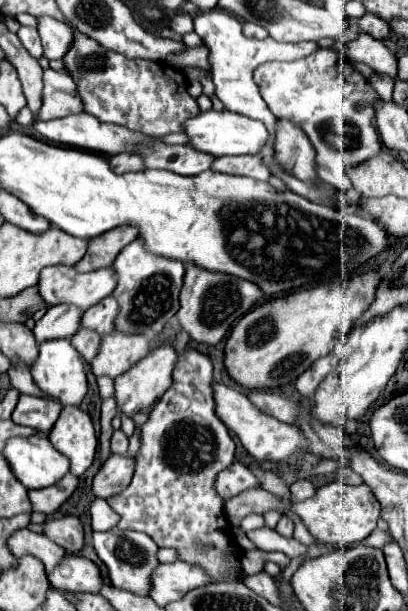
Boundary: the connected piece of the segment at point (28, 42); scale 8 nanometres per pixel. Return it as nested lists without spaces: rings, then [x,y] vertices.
[[[20,27],[18,31],[18,37],[22,41],[22,45],[28,49],[28,53],[36,59],[42,57],[42,43],[40,43],[40,37],[38,37],[38,31],[34,27]]]

